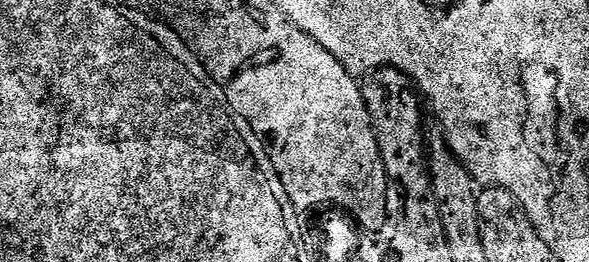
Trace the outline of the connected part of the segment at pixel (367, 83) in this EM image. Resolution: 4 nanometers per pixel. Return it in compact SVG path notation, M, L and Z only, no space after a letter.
M377 66L361 72L356 86L366 116L370 119L378 151L382 155L382 168L386 170L387 180L393 189L395 187L398 190L397 206L403 207L406 201L416 201L418 195L426 195L430 191L430 182L424 177L419 152L416 150L416 119L412 114L412 103L410 107L411 84L402 72L392 67Z

